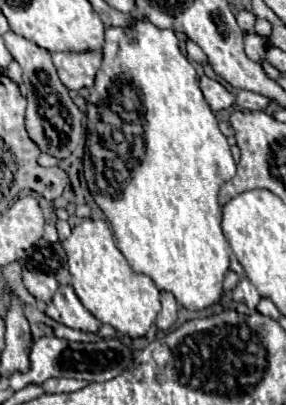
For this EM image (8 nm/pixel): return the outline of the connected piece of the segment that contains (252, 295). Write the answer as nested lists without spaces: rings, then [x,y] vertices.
[[[246,277],[236,285],[236,289],[232,291],[232,297],[234,297],[234,303],[244,303],[244,305],[248,305],[248,309],[256,309],[258,301],[260,301],[258,291]]]

